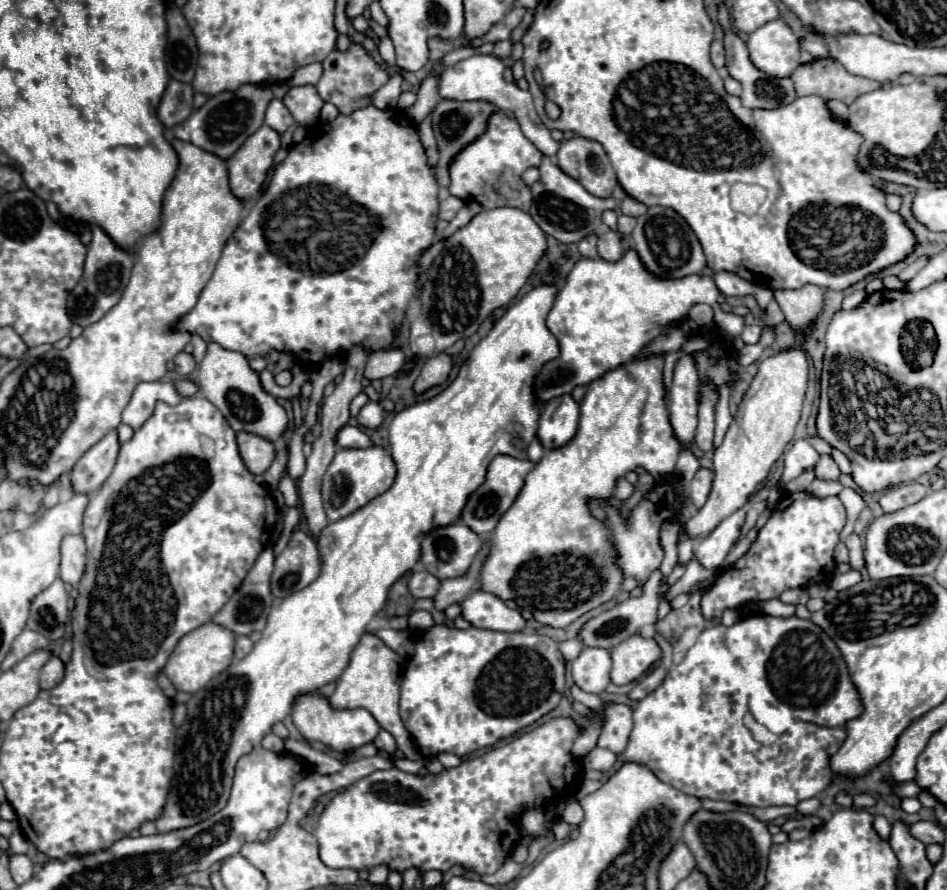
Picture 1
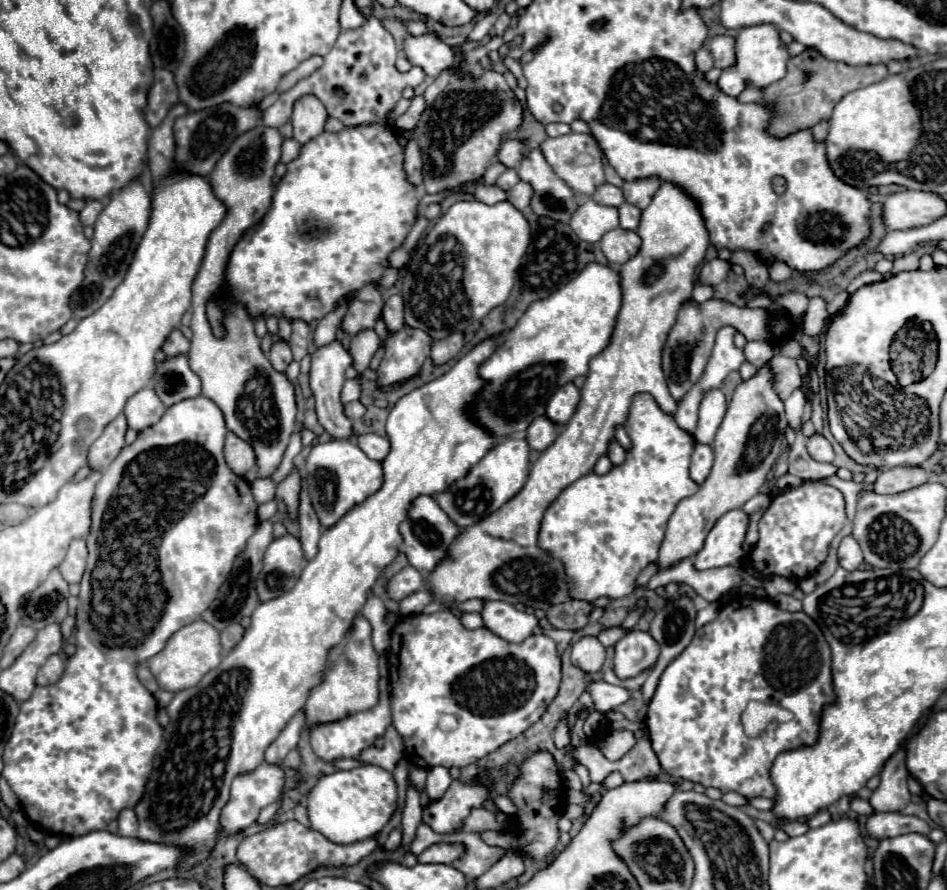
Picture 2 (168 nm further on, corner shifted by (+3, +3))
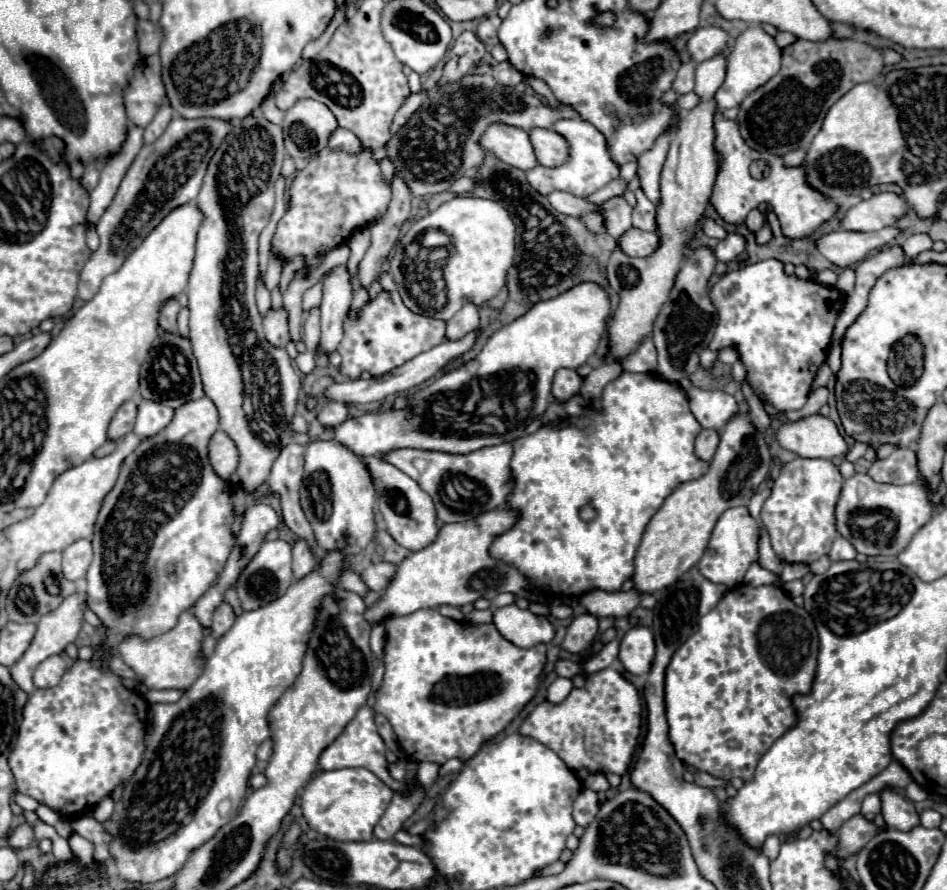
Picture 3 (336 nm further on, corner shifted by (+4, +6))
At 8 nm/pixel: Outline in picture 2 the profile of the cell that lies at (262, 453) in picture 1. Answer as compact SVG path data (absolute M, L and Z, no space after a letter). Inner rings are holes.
M227 433L225 459L227 459L227 465L237 475L245 475L245 473L253 471L257 465L257 457L253 453L253 447L247 441L241 441L241 437L237 437L235 433Z

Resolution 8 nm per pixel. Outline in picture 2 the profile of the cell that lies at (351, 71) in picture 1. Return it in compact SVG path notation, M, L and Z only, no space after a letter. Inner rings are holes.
M375 17L367 19L367 23L359 29L341 31L337 43L333 49L325 55L323 67L319 67L311 77L299 81L293 89L279 95L279 99L265 109L263 113L263 125L279 129L285 125L291 117L293 103L309 93L311 85L319 85L319 101L327 107L327 113L331 117L337 117L343 125L365 125L373 121L385 121L385 115L393 111L397 101L401 99L401 91L407 85L419 85L425 79L425 73L421 69L413 67L407 73L399 73L395 69L397 49L393 43L393 37L383 29L381 21Z

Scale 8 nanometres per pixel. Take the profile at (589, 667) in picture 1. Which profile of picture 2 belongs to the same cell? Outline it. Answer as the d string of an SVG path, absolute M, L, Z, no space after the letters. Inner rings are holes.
M583 637L573 645L571 661L587 675L595 675L601 671L607 659L607 649L597 641L597 637Z

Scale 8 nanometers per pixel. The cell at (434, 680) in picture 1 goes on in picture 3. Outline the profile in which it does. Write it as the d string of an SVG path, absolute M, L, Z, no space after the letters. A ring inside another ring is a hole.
M428 608L408 616L390 618L386 620L384 630L384 680L376 690L374 710L388 718L400 746L414 762L432 760L444 764L450 758L470 760L484 742L500 734L512 718L520 714L540 686L540 672L546 664L546 646L518 648L502 638L494 624L474 626L456 622L442 616L438 610Z

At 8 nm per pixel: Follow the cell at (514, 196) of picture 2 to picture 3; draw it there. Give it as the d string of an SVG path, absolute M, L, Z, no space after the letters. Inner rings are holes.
M570 118L570 120L560 120L554 124L554 130L564 136L564 140L568 142L568 160L562 166L556 168L546 168L546 166L534 166L532 170L526 172L528 182L542 194L550 194L554 190L564 190L570 192L574 196L590 196L596 190L600 190L602 186L606 186L610 180L618 178L620 174L620 166L616 166L616 162L612 162L608 146L606 146L606 138L586 120L582 118Z

